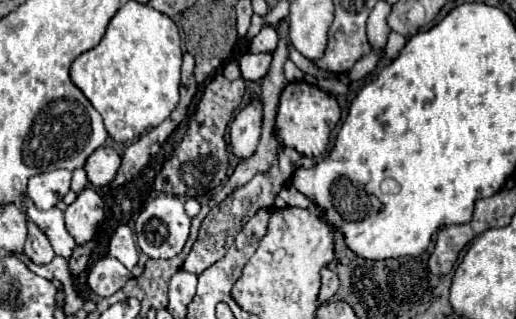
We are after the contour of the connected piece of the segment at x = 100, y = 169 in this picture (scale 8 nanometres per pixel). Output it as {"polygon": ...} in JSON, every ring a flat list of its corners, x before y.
{"polygon":[[103,146,97,152,93,152,93,156,89,156,85,172,95,188,103,188,113,182,119,166,121,166,121,156,113,148]]}

